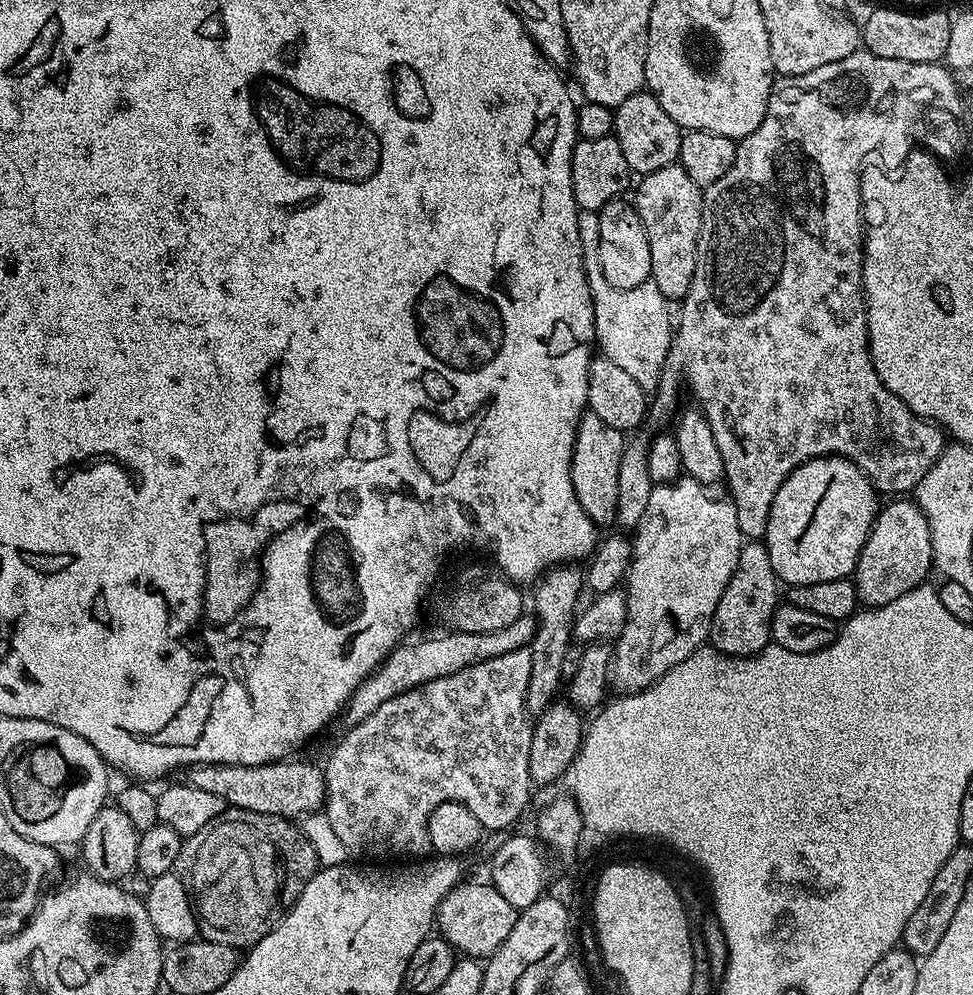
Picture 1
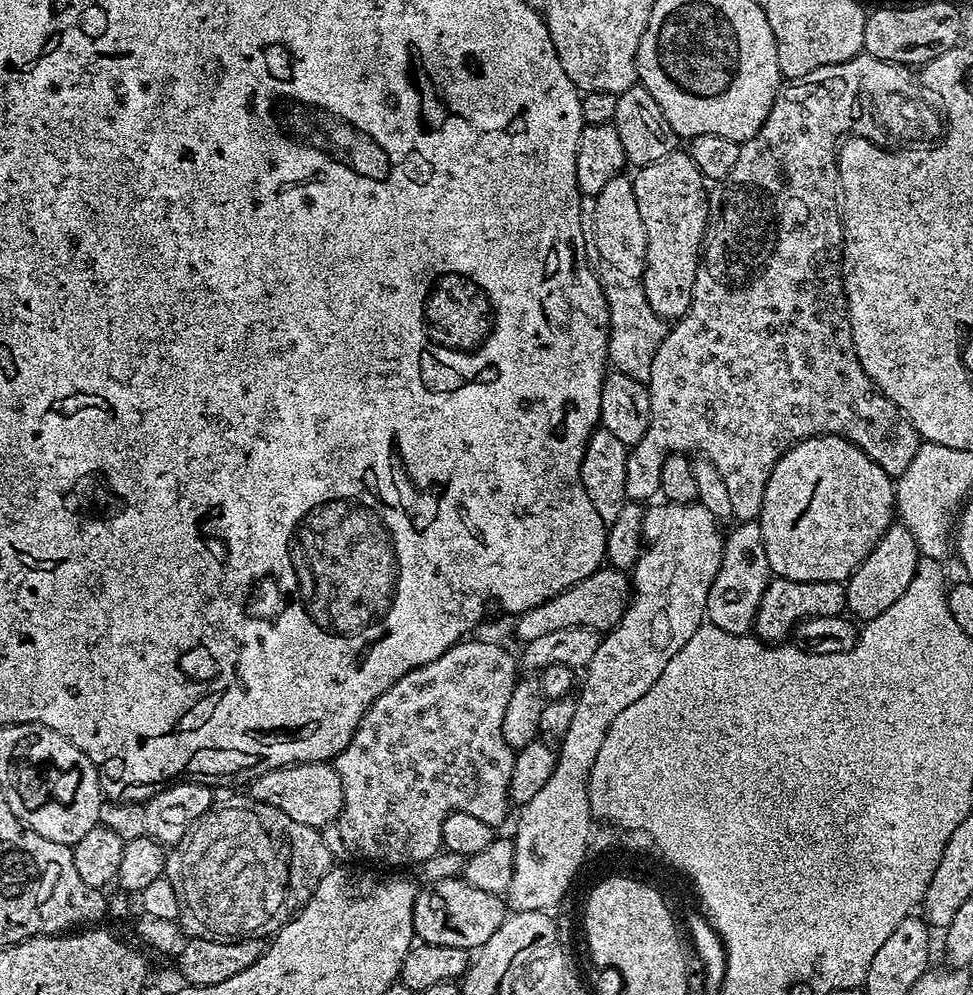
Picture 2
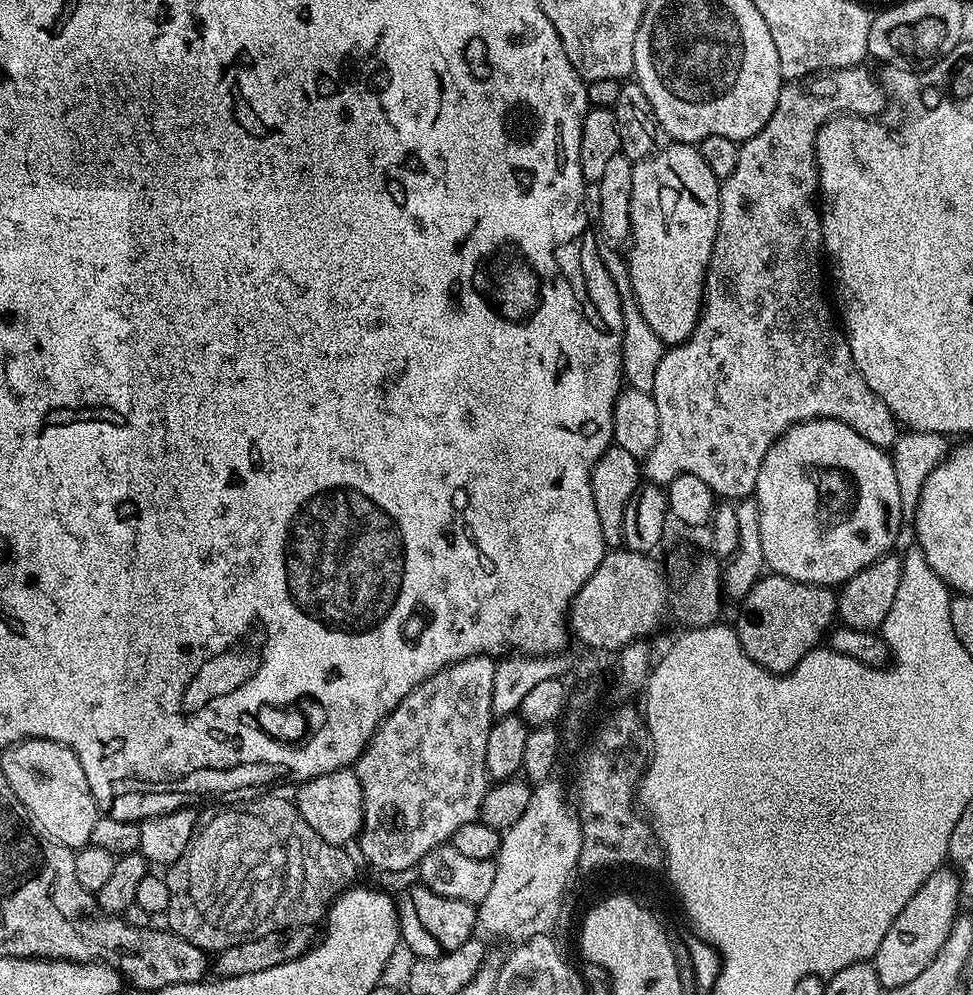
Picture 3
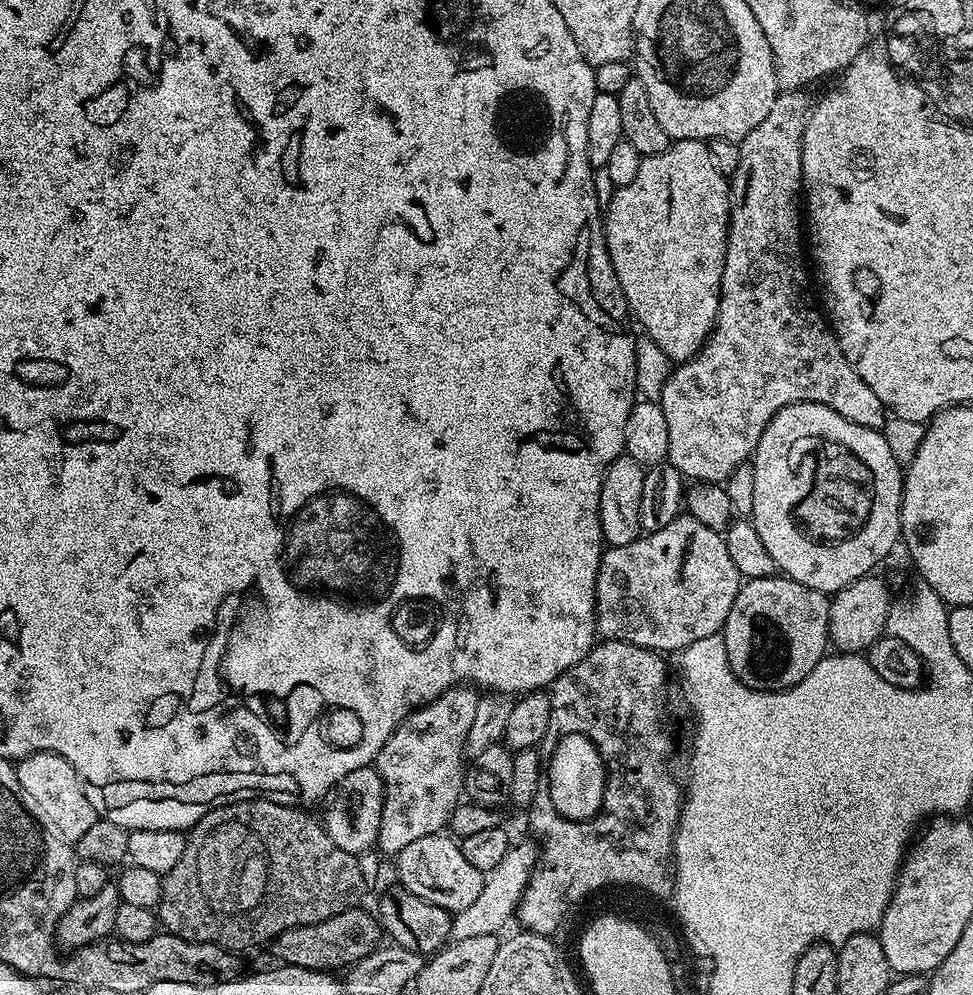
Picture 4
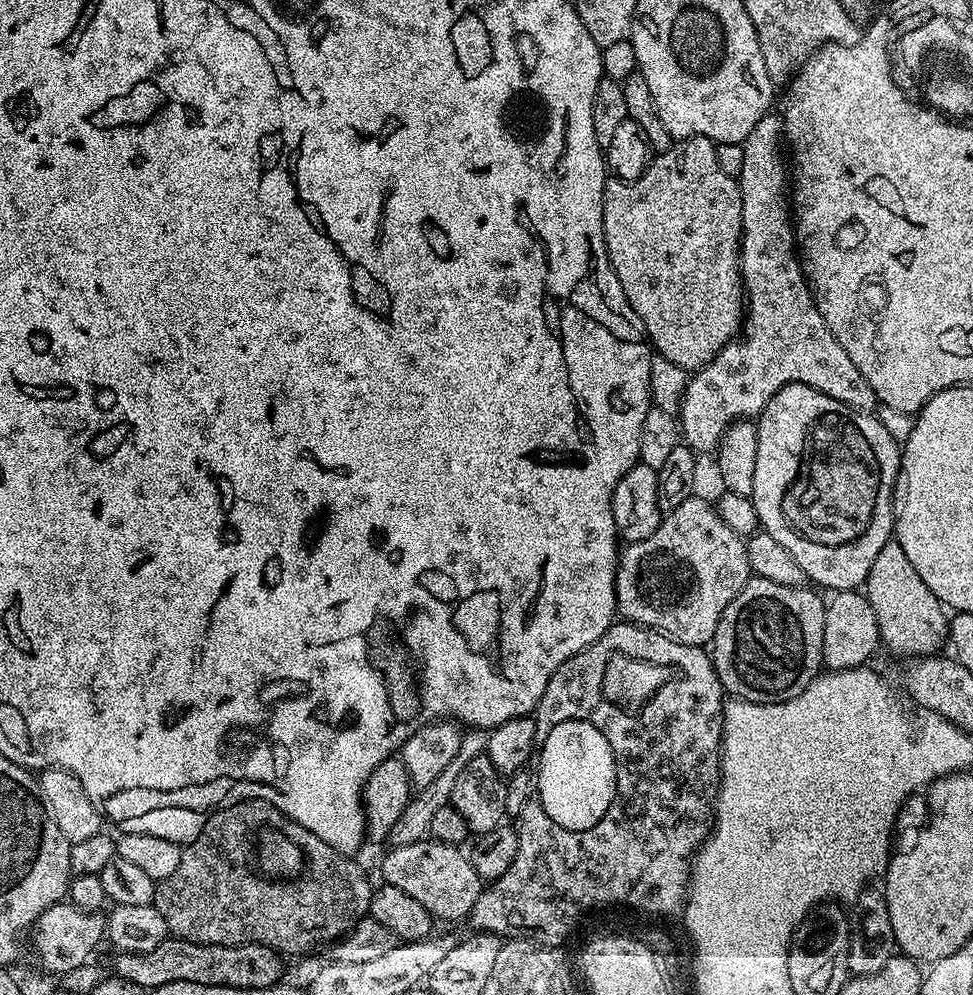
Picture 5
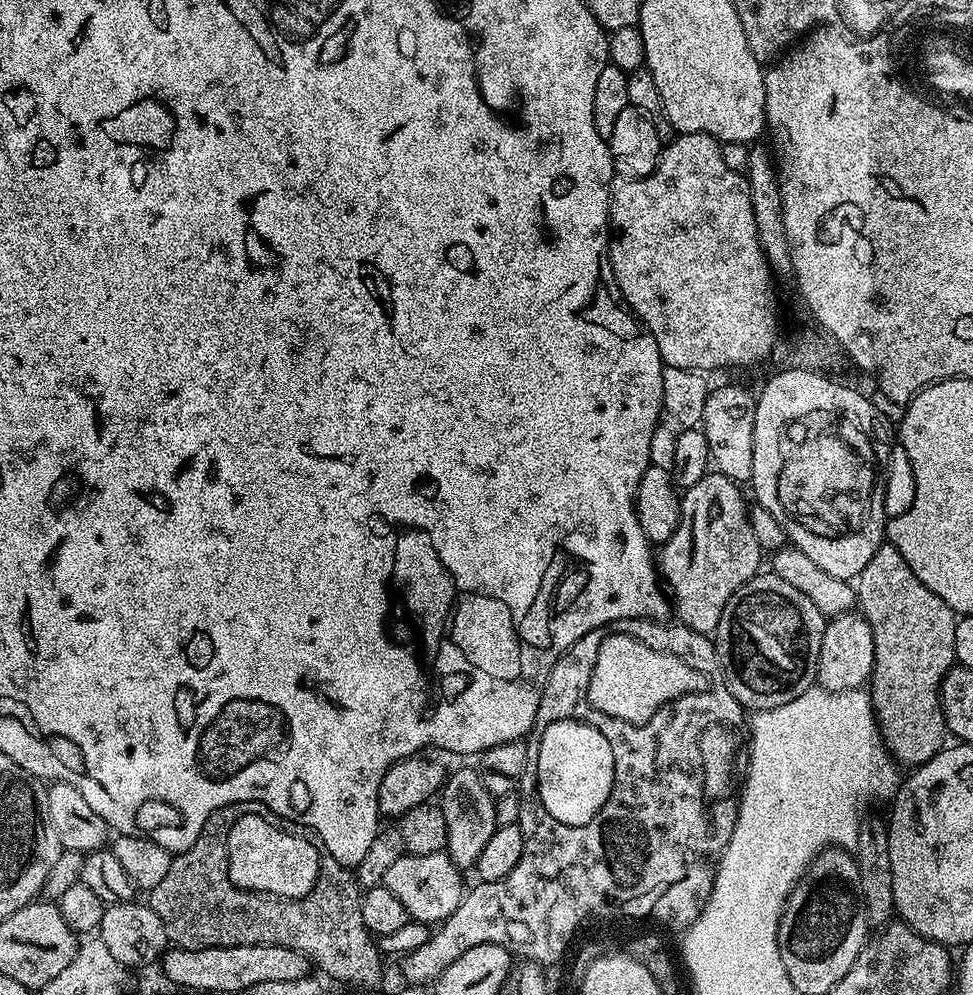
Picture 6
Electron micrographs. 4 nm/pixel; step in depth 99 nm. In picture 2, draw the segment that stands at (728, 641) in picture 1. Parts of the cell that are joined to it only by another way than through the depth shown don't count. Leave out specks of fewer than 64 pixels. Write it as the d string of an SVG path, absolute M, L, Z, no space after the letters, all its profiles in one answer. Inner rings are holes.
M742 520L737 528L724 537L722 566L714 576L714 586L706 598L707 623L726 630L726 634L747 636L753 631L758 606L774 579L770 558L766 558L766 542L762 542L762 530L756 520Z

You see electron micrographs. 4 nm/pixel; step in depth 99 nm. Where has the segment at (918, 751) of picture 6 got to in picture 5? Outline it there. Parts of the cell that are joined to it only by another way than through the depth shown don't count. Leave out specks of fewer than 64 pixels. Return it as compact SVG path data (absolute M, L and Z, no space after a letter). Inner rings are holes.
M891 540L878 552L865 580L864 593L874 609L881 643L886 648L907 658L919 658L935 655L943 642L945 645L950 623L947 611L926 582L918 577L914 566L910 566L900 543Z

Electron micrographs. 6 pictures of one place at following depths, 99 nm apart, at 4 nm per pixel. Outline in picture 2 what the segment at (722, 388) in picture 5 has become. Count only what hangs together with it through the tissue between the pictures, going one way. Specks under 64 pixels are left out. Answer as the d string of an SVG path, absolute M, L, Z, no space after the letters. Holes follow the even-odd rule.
M867 54L855 56L852 60L847 60L841 64L827 64L818 70L814 70L810 74L806 74L801 80L794 80L785 83L780 89L780 93L776 95L774 106L770 110L770 114L766 118L766 122L762 122L762 126L758 130L758 134L754 134L749 140L740 144L740 153L738 154L738 162L734 165L734 170L730 170L730 174L726 174L726 178L715 181L714 187L708 194L708 221L706 222L706 230L704 231L704 247L700 254L700 265L696 271L694 278L694 290L692 291L692 301L686 310L686 314L675 321L665 331L662 342L658 346L658 354L654 354L654 363L650 366L650 378L646 382L648 393L650 394L650 410L652 417L650 418L650 426L646 430L646 434L642 438L642 442L631 445L628 461L626 462L626 494L629 501L648 502L659 493L660 475L662 474L662 466L666 462L668 456L677 454L699 454L703 459L714 462L714 466L718 466L718 474L722 474L722 482L726 482L726 490L730 494L730 506L732 507L732 515L737 521L756 520L762 510L762 502L766 498L766 482L770 482L770 474L774 470L774 466L778 462L778 458L782 458L782 454L786 454L786 450L792 445L797 444L800 440L805 440L811 436L841 436L846 438L854 446L861 448L868 457L874 462L878 462L878 466L882 466L882 470L888 476L893 478L901 476L906 470L906 466L910 466L910 462L914 462L914 454L918 454L922 443L919 434L914 430L914 426L910 426L910 422L902 414L902 410L898 410L898 406L894 406L894 402L890 402L890 398L886 398L874 386L874 382L866 374L866 370L862 370L862 362L858 362L858 354L854 350L854 338L852 337L852 327L850 326L850 318L848 317L848 295L844 292L844 221L840 218L840 201L838 199L838 189L840 187L840 167L836 165L836 157L838 155L838 145L853 131L852 128L859 120L864 120L868 116L868 111L876 104L876 96L888 96L891 92L908 92L912 88L912 72L911 67L902 64L891 64L885 60L879 60Z

